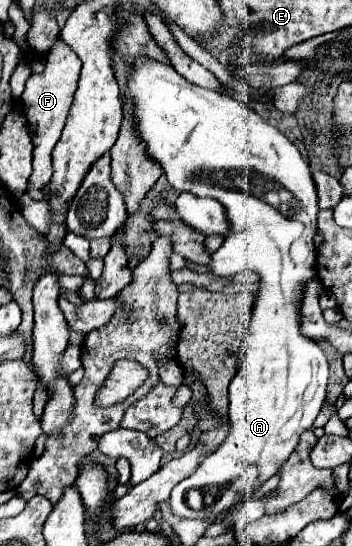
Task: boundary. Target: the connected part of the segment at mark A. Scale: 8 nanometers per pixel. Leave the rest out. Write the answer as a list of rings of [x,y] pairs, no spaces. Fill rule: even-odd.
[[[138,57],[134,67],[132,67],[132,73],[128,77],[128,95],[132,97],[134,101],[134,119],[136,119],[136,127],[138,127],[138,133],[142,137],[142,141],[146,143],[148,147],[148,153],[160,161],[164,173],[166,173],[166,179],[170,181],[170,185],[176,189],[176,191],[190,191],[198,197],[214,197],[216,201],[222,203],[222,207],[226,209],[226,217],[228,217],[228,223],[230,223],[230,229],[224,237],[224,243],[218,251],[212,253],[212,261],[208,263],[210,269],[220,275],[220,277],[227,277],[227,274],[231,274],[231,267],[240,267],[240,271],[250,271],[250,273],[256,273],[260,279],[258,279],[258,293],[256,293],[256,301],[254,301],[254,307],[250,311],[250,319],[246,323],[246,351],[240,359],[240,365],[238,365],[238,373],[234,375],[232,383],[230,383],[230,433],[228,437],[224,439],[224,443],[202,463],[202,467],[198,467],[192,477],[180,481],[174,489],[172,489],[172,495],[170,495],[170,505],[172,505],[172,511],[174,515],[178,517],[184,517],[184,519],[208,519],[208,521],[214,521],[220,513],[232,509],[240,499],[248,497],[252,491],[256,491],[266,479],[270,479],[278,467],[286,461],[286,457],[294,451],[294,447],[298,445],[298,437],[308,431],[326,399],[326,387],[328,387],[328,359],[326,359],[326,353],[322,351],[322,347],[304,337],[302,335],[302,315],[300,315],[300,307],[302,307],[302,299],[304,299],[304,287],[306,283],[310,281],[318,281],[316,277],[316,251],[314,251],[314,235],[316,235],[316,215],[318,215],[318,189],[316,189],[316,183],[312,179],[312,171],[310,171],[310,165],[302,159],[300,151],[296,149],[296,145],[292,145],[272,123],[268,123],[262,115],[258,115],[252,107],[240,103],[238,99],[234,97],[228,97],[228,95],[222,95],[222,93],[216,93],[216,91],[208,91],[208,89],[202,89],[190,81],[186,81],[182,75],[178,75],[174,71],[174,67],[170,65],[164,65],[164,63],[158,63],[158,61],[152,61],[148,57]],[[190,489],[198,489],[204,497],[204,507],[200,511],[194,511],[188,507],[186,503],[186,493]]]

